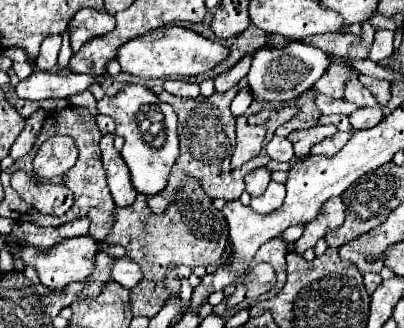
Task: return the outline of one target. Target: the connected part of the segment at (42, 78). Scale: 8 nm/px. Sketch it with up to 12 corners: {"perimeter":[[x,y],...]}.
{"perimeter":[[42,72],[16,86],[18,98],[70,98],[104,76]]}

